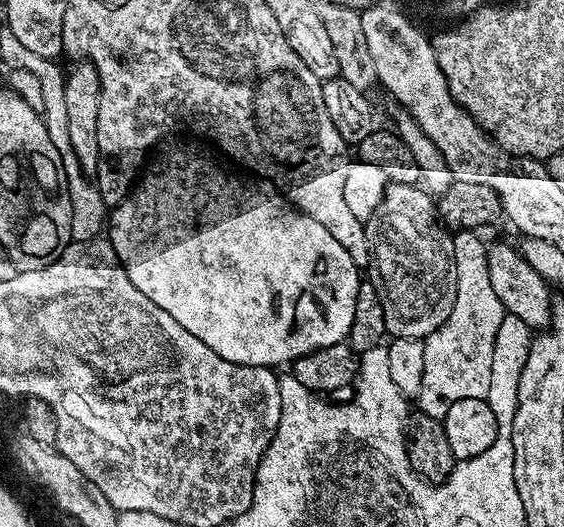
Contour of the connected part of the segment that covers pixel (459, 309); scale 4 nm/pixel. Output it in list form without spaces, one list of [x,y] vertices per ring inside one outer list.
[[[461,230],[454,235],[457,264],[457,296],[453,312],[424,341],[425,380],[421,380],[418,409],[442,420],[457,400],[486,398],[489,392],[489,372],[493,369],[493,344],[497,328],[505,313],[493,284],[489,284],[487,267],[488,243],[479,239],[474,230]]]

